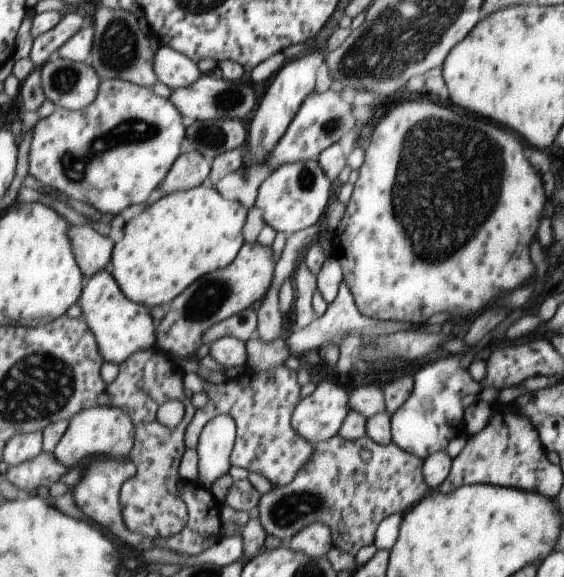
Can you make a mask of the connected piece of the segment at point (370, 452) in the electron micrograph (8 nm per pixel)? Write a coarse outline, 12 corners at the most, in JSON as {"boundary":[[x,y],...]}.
{"boundary":[[338,434],[260,496],[266,535],[312,523],[352,557],[427,490],[423,460]]}

